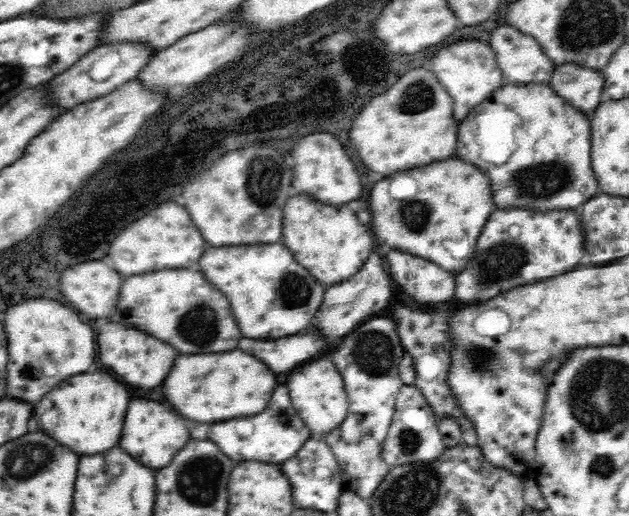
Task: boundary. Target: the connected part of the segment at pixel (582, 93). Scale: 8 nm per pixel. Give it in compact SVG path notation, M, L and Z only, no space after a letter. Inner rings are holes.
M580 62L557 65L548 81L557 94L590 115L603 99L605 82L601 70Z

